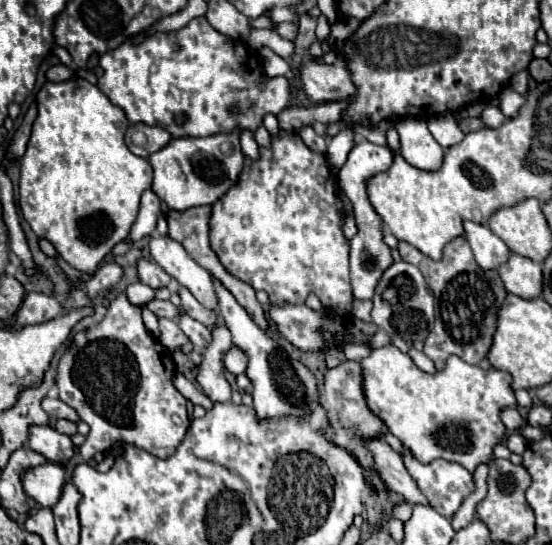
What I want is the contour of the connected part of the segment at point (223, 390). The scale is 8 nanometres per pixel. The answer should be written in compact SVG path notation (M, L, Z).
M218 321L212 327L212 341L204 349L202 363L198 365L198 375L196 375L198 385L214 403L226 403L232 397L232 387L224 375L226 373L224 355L230 347L232 347L230 331L226 331L226 323Z

